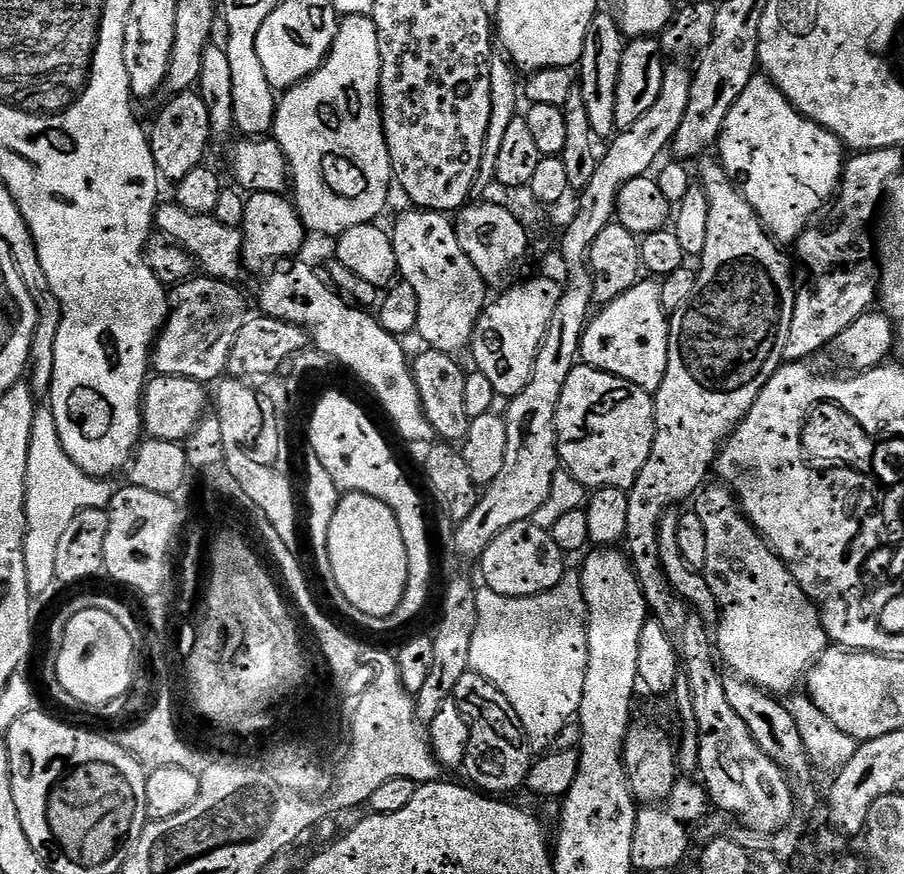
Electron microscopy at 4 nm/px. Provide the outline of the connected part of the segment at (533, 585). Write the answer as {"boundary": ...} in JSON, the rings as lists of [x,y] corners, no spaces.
{"boundary":[[[523,520],[502,530],[502,534],[488,541],[486,550],[478,557],[486,587],[494,590],[494,594],[510,598],[537,596],[560,587],[566,575],[564,560],[566,554],[554,542],[551,531],[536,526],[531,520]]]}

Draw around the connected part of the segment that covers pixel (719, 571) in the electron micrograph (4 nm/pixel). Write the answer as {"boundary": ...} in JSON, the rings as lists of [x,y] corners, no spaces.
{"boundary":[[[716,482],[713,488],[705,487],[695,497],[694,510],[706,529],[706,562],[702,571],[719,612],[720,629],[716,636],[714,632],[714,648],[719,659],[721,656],[732,667],[729,669],[747,684],[763,688],[769,694],[795,693],[807,681],[808,672],[820,655],[830,647],[820,609],[805,594],[802,586],[798,586],[788,567],[764,541],[760,531],[749,522],[733,489],[720,482]]]}

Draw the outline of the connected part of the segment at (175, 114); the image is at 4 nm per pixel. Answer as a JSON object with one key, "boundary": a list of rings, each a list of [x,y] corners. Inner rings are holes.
{"boundary":[[[189,90],[178,92],[171,97],[172,100],[156,116],[152,128],[150,124],[150,139],[152,142],[152,153],[156,168],[165,181],[175,182],[186,178],[190,170],[201,167],[205,163],[204,155],[208,152],[208,140],[213,139],[212,127],[210,126],[210,110],[206,110],[206,102],[202,102],[199,91]]]}

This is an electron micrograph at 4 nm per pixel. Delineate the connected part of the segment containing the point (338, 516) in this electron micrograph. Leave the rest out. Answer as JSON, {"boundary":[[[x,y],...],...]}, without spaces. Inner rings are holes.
{"boundary":[[[361,492],[343,493],[330,521],[328,549],[334,582],[338,582],[338,590],[346,594],[360,616],[385,616],[398,610],[408,581],[408,548],[404,545],[404,529],[386,502],[378,502],[378,498],[370,498],[370,494]]]}

